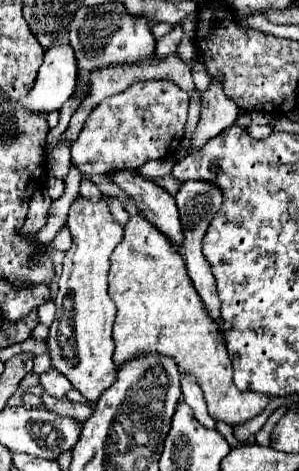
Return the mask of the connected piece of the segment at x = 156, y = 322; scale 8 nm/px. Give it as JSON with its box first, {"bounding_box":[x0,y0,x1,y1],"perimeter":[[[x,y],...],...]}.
{"bounding_box":[108,214,268,426],"perimeter":[[[142,214],[130,216],[124,228],[124,240],[112,254],[108,294],[118,308],[112,330],[116,366],[144,352],[174,356],[182,376],[192,374],[198,378],[210,416],[230,426],[252,420],[268,406],[268,396],[240,392],[234,386],[224,334],[216,332],[216,324],[204,310],[178,250]]]}

